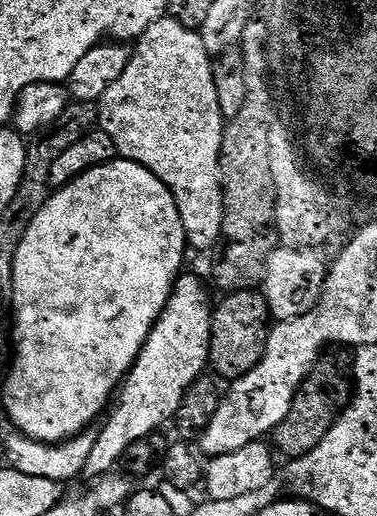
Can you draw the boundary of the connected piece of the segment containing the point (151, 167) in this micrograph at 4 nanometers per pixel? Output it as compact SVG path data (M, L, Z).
M169 17L155 23L147 22L133 44L126 68L98 100L96 123L101 131L112 137L121 158L144 165L144 169L156 173L156 177L168 185L182 218L187 244L193 250L194 247L198 251L204 250L206 231L218 233L222 230L222 174L218 158L222 148L224 116L220 99L216 97L212 56L201 34Z

